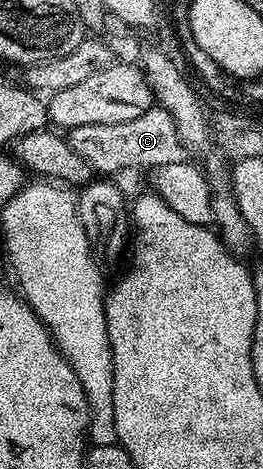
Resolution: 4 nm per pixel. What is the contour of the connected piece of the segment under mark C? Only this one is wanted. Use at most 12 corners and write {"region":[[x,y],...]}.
{"region":[[165,109],[69,128],[91,172],[151,169],[188,148]]}

